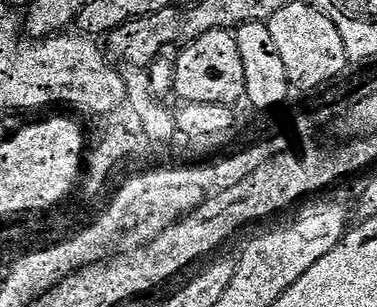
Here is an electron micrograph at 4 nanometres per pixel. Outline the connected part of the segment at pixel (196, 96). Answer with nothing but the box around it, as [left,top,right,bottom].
[175,29,246,104]

